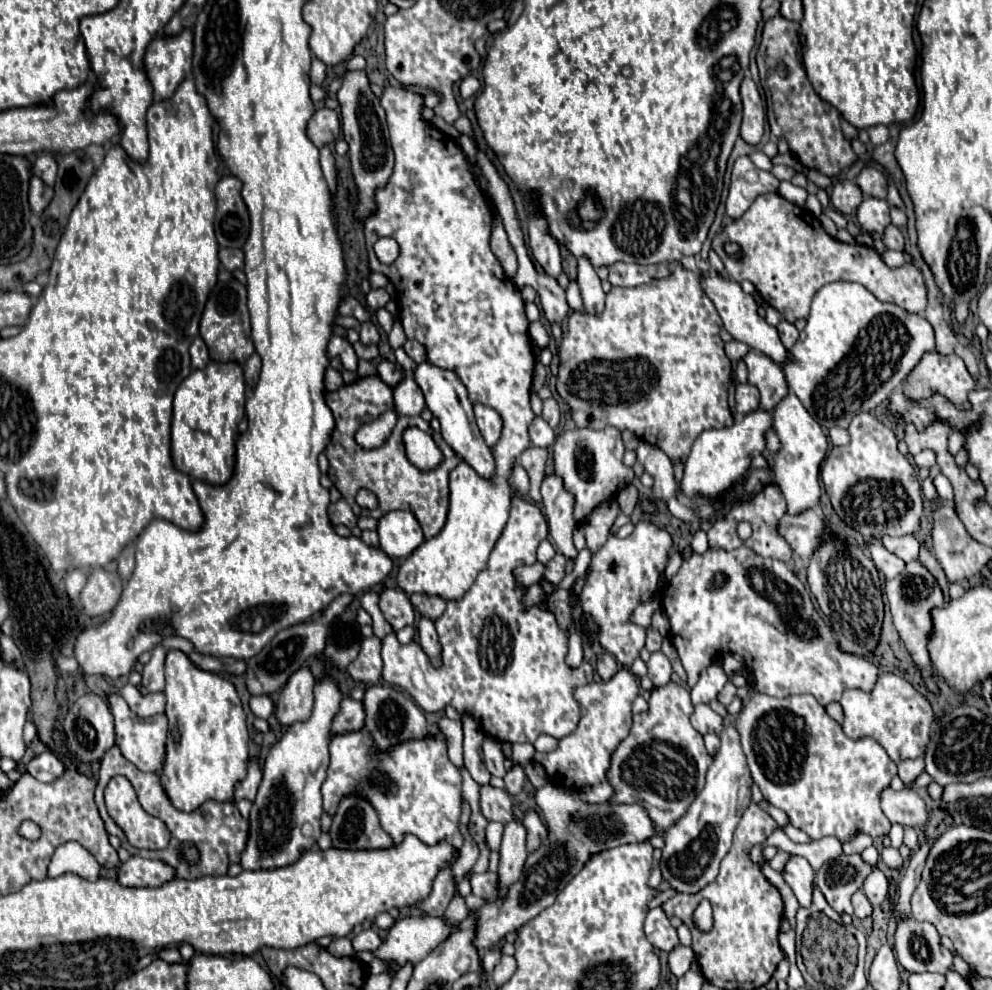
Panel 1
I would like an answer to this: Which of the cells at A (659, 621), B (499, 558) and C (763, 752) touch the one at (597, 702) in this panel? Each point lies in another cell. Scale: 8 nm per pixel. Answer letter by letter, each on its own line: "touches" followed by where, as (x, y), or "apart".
A: apart
B: touches (578, 707)
C: apart

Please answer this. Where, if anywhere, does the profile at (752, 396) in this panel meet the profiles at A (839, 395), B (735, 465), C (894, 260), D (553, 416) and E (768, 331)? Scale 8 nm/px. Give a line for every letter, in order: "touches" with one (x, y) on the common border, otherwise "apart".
A: apart
B: touches (747, 413)
C: apart
D: apart
E: apart

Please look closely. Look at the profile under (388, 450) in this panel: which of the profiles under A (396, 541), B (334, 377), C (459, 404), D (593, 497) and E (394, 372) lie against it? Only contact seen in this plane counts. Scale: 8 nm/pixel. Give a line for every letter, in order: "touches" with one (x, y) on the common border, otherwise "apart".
A: touches (412, 513)
B: touches (335, 389)
C: touches (449, 445)
D: apart
E: touches (384, 381)

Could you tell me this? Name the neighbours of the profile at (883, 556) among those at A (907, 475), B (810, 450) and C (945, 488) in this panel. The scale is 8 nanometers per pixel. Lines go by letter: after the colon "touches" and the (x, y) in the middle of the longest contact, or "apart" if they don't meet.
A: touches (872, 540)
B: apart
C: apart

